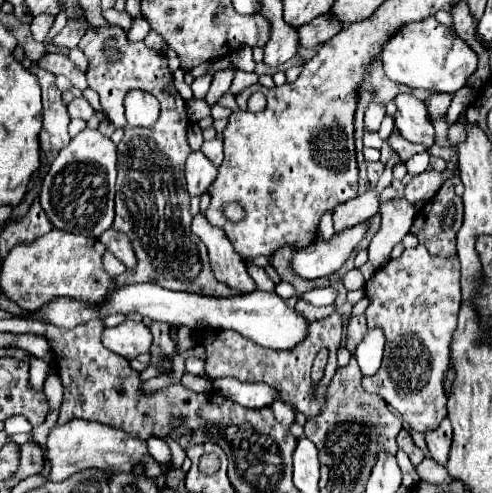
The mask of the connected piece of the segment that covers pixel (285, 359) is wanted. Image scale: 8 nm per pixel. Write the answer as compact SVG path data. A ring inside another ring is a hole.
M333 312L331 316L323 318L323 320L315 320L309 322L309 330L305 340L300 342L290 350L269 350L263 346L257 346L253 340L233 332L233 330L221 330L217 340L207 344L207 362L205 362L205 370L211 378L237 378L241 382L265 382L269 386L275 386L281 392L281 400L283 402L291 402L299 412L303 412L307 418L315 416L321 410L321 400L323 398L315 398L315 384L311 380L311 366L315 360L315 354L321 348L329 348L329 362L325 368L325 376L319 382L319 388L327 386L327 382L333 378L335 370L337 370L337 346L341 342L341 314Z

